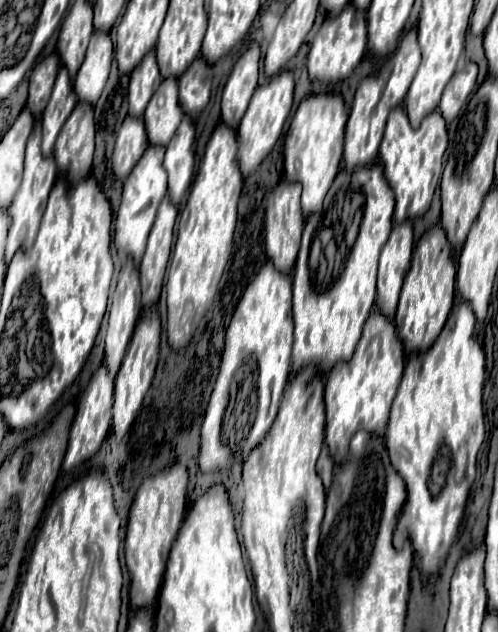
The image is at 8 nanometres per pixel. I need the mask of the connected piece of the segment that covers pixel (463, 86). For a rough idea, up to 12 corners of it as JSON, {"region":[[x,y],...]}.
{"region":[[467,63],[447,83],[439,109],[453,121],[477,83],[477,65]]}

